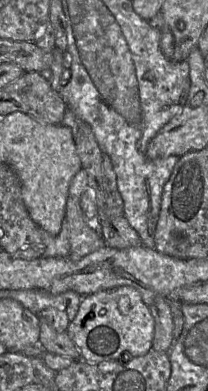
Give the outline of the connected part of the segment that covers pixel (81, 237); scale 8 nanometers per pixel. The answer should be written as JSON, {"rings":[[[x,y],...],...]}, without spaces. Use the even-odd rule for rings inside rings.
{"rings":[[[81,169],[71,180],[65,216],[69,227],[69,257],[74,261],[107,246],[97,226],[85,218],[81,209],[80,200],[85,189],[89,189],[88,176]]]}

